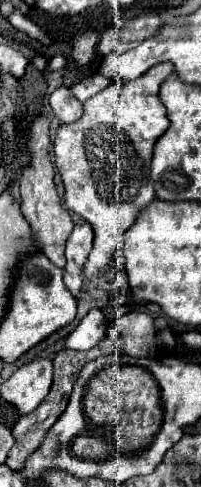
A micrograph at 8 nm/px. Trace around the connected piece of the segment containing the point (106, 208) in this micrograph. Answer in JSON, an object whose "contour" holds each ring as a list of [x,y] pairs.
{"contour":[[[158,64],[138,80],[110,82],[84,102],[80,120],[64,124],[56,132],[56,168],[66,186],[64,204],[94,230],[94,246],[84,268],[86,282],[110,266],[126,230],[134,224],[138,212],[154,200],[150,178],[152,148],[170,124],[158,98],[158,88],[172,72],[172,64]]]}

